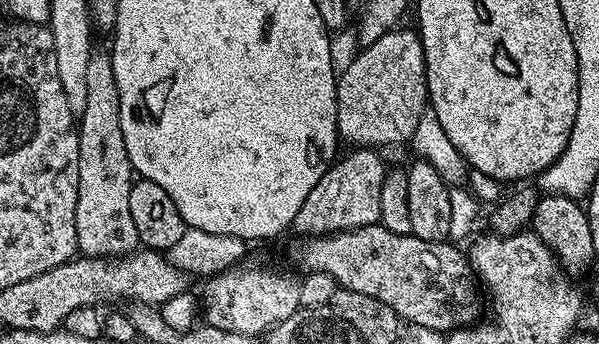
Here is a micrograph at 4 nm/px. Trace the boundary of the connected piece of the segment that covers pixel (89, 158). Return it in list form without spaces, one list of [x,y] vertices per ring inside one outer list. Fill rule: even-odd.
[[[92,50],[86,77],[87,97],[85,109],[78,116],[79,128],[79,188],[77,189],[77,241],[79,251],[92,259],[122,257],[140,246],[137,225],[133,225],[133,213],[129,213],[129,193],[133,172],[129,153],[125,153],[125,133],[121,133],[121,105],[117,77],[113,77],[113,65],[106,50]]]

